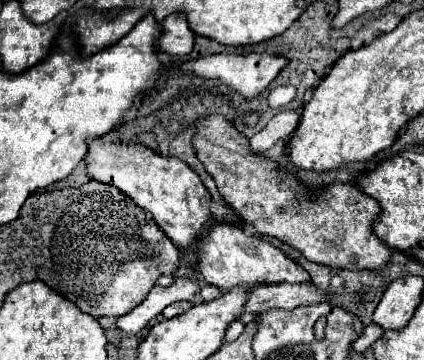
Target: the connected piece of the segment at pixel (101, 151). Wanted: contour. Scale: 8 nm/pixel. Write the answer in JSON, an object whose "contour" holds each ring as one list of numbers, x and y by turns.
{"contour":[[105,137,87,141,87,177,107,183,129,195,141,209,149,211,155,223,177,247,191,247,211,219,211,195,199,175,177,157,163,157,141,143,111,143]]}

